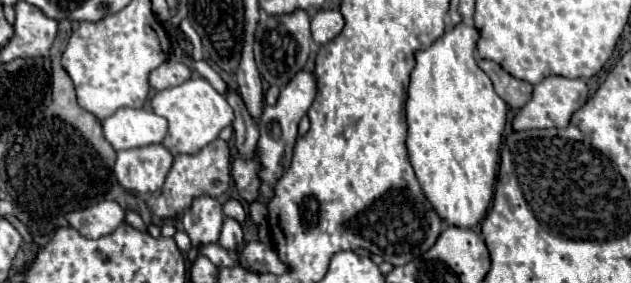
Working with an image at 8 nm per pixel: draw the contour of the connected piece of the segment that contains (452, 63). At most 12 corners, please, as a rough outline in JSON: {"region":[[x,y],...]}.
{"region":[[458,23],[416,53],[410,163],[448,225],[486,215],[508,105]]}

